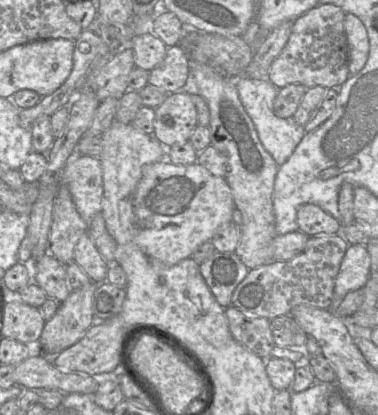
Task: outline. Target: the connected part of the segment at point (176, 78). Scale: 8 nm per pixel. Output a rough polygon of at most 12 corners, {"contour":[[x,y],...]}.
{"contour":[[179,44],[167,47],[148,84],[173,93],[190,77],[190,58]]}

